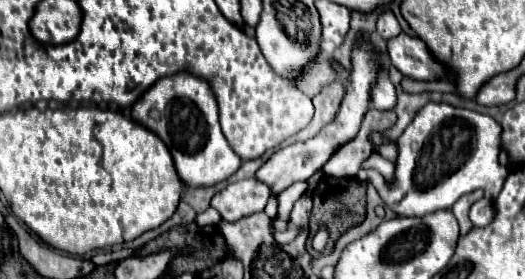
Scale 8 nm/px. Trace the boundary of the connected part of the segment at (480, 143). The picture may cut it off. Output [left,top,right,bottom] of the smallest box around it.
[355,101,508,215]

